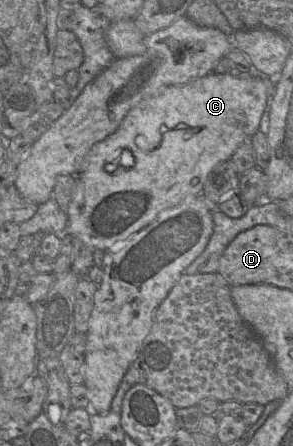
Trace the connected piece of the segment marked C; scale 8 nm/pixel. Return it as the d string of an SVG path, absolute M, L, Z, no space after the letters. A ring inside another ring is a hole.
M209 73L202 78L182 85L169 86L157 95L147 98L134 106L125 116L118 129L101 142L96 143L86 159L86 166L80 174L84 183L84 207L77 216L68 217L66 233L71 237L77 237L84 244L106 251L115 242L127 239L141 229L152 223L156 217L163 211L181 204L187 197L197 197L203 194L204 184L209 174L222 162L229 160L235 150L244 142L250 141L250 138L259 130L262 115L265 111L269 112L269 105L274 93L275 82L266 76L256 77L257 73L238 73L237 74L216 74ZM124 151L131 152L133 157L132 166L122 166L113 173L106 171L105 166L108 163L117 162L119 155Z

